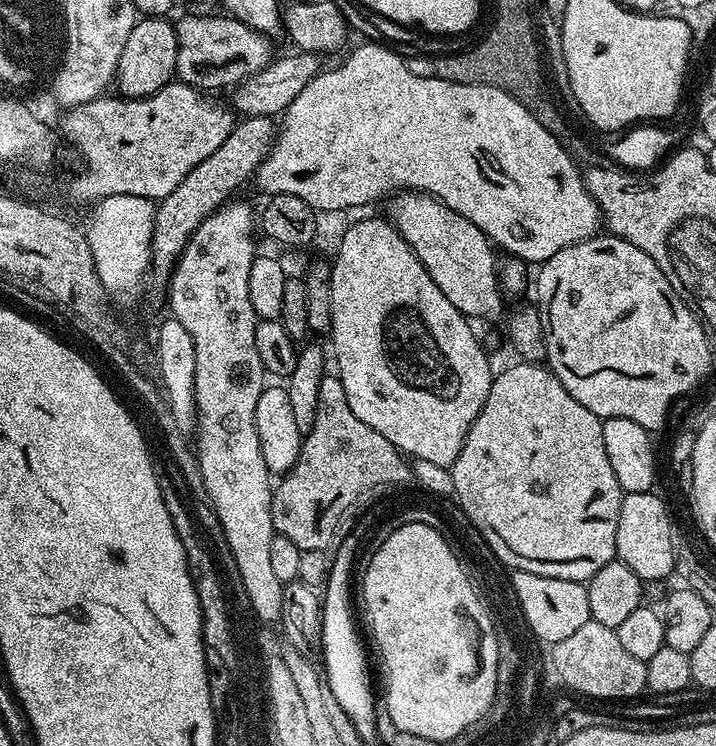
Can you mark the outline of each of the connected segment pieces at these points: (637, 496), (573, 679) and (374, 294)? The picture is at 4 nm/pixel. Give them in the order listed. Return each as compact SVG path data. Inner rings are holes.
M655 491L629 492L621 499L618 514L618 534L616 535L617 557L641 582L664 580L673 575L675 569L675 546L671 542L671 530L674 519L668 511L663 495L656 496Z
M588 621L577 633L551 645L552 664L561 680L570 688L592 698L632 698L647 687L646 662L629 654L615 629Z
M387 219L360 220L357 224L350 225L340 240L340 249L337 250L336 260L333 259L331 265L332 330L330 339L332 339L332 352L336 355L334 372L340 377L342 390L346 390L346 402L350 402L350 410L354 410L354 414L358 414L358 418L362 418L362 422L366 422L366 426L378 430L378 434L382 434L382 438L390 441L405 456L412 460L434 462L434 466L442 466L447 469L458 458L458 454L466 442L466 434L470 430L474 418L478 418L478 414L490 394L494 375L494 368L488 365L488 356L484 353L479 338L472 333L471 326L473 327L473 325L470 323L469 317L462 315L454 306L454 302L450 302L450 298L446 298L446 294L442 294L442 290L438 290L438 286L434 286L434 278L430 278L426 266L412 253L411 246L400 237L400 231Z

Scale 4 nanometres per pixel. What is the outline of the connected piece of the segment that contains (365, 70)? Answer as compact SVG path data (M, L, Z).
M364 42L361 45L361 48L354 49L341 62L340 68L332 68L329 72L328 69L321 70L310 82L306 82L302 94L298 94L282 114L278 124L278 135L268 155L261 160L259 168L254 173L255 179L260 179L261 186L268 191L268 194L294 194L306 201L317 213L323 214L323 212L344 212L347 208L360 208L371 200L383 201L405 190L424 192L427 196L438 198L446 206L450 206L450 210L462 214L462 218L470 218L470 222L474 222L478 230L485 232L497 249L505 248L510 252L508 254L511 257L532 266L543 264L545 260L558 254L558 250L588 240L601 231L600 208L596 205L596 200L590 194L588 187L584 185L582 168L575 164L577 161L573 153L565 149L561 137L555 136L548 130L522 102L510 94L496 91L494 85L451 84L439 80L437 76L418 78L417 75L410 74L406 59L401 53L393 52L391 48L385 48L383 44L375 42Z

